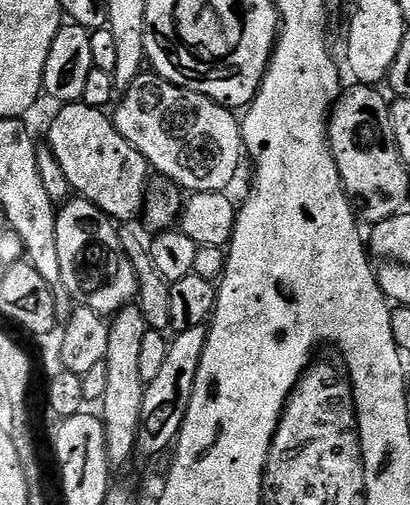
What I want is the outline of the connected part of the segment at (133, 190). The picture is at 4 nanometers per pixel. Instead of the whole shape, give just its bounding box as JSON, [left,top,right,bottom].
[47,101,150,224]

